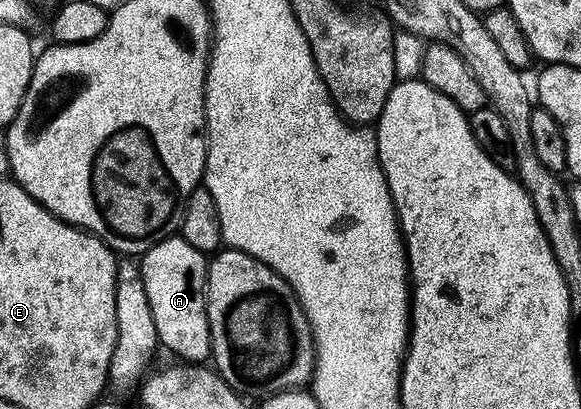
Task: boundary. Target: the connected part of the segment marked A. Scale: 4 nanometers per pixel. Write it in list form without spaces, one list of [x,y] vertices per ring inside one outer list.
[[[180,235],[165,237],[140,257],[142,282],[148,291],[152,319],[156,319],[158,344],[186,363],[202,363],[211,356],[210,324],[206,314],[207,264],[207,254],[196,251],[196,247]]]

